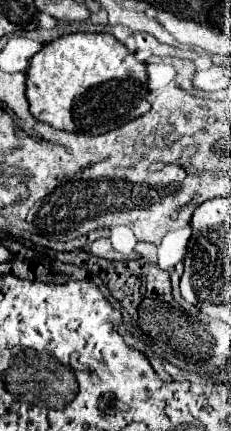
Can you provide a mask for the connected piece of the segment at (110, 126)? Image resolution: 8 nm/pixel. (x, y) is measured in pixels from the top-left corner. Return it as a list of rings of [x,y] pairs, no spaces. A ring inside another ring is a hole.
[[[73,33],[63,35],[51,43],[45,43],[43,49],[33,55],[29,69],[27,69],[27,101],[31,115],[41,121],[49,123],[61,131],[73,133],[87,133],[87,135],[103,135],[113,131],[141,115],[145,115],[151,105],[147,101],[147,65],[137,61],[133,53],[125,49],[109,33]]]

